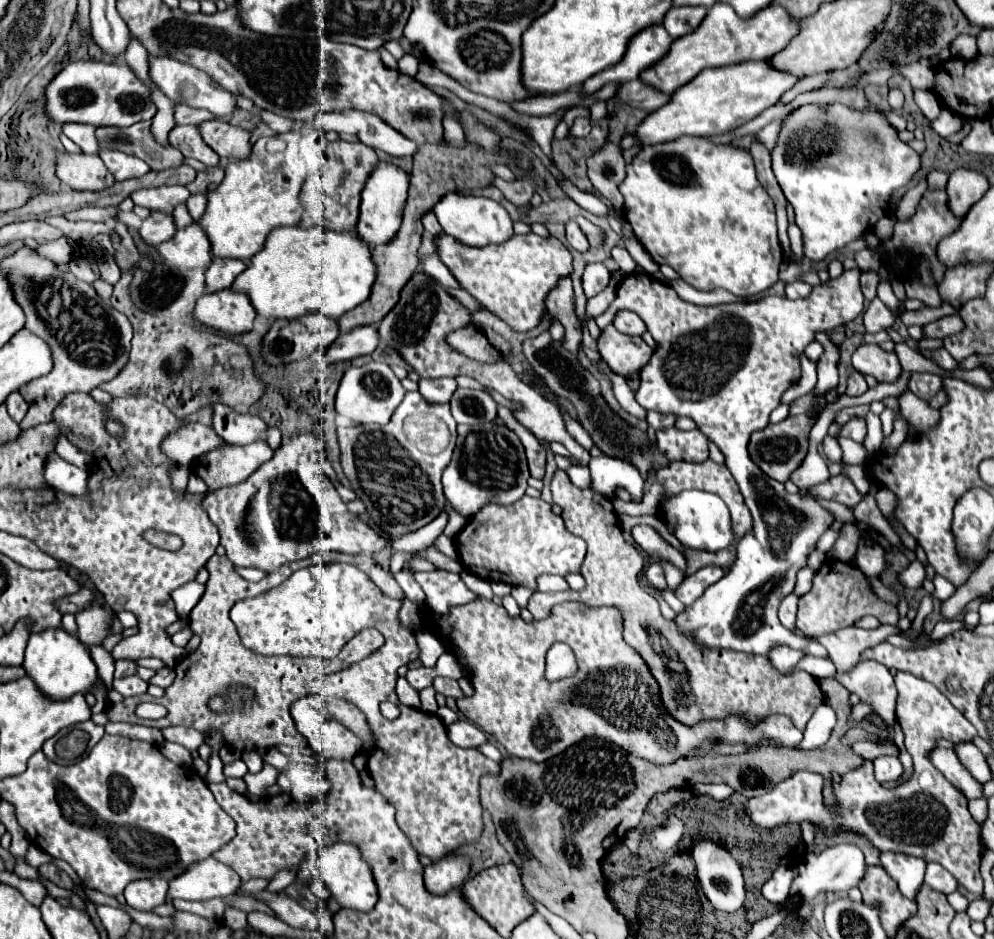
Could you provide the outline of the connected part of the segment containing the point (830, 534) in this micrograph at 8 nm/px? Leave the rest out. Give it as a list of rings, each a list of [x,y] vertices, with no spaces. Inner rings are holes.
[[[828,529],[820,539],[818,539],[818,543],[816,543],[816,549],[820,549],[820,551],[830,551],[830,547],[834,545],[834,541],[836,541],[836,537],[838,537],[838,533],[836,531],[832,531],[832,529]]]

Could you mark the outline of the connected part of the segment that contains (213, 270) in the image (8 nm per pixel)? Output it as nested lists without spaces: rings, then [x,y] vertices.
[[[212,259],[210,267],[206,269],[206,293],[216,293],[232,287],[234,279],[246,269],[244,261],[236,259]]]

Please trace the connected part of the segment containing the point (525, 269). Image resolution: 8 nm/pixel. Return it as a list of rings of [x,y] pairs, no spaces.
[[[440,233],[434,239],[440,261],[460,281],[460,285],[480,301],[490,313],[504,319],[516,331],[528,331],[538,325],[544,311],[544,299],[558,279],[572,273],[572,255],[558,239],[542,239],[534,233],[512,235],[500,245],[470,247]]]

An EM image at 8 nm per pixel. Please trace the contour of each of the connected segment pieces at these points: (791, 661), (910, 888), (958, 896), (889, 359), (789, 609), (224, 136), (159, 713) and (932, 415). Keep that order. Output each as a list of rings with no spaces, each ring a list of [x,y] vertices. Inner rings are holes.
[[[776,645],[776,647],[772,647],[770,651],[768,651],[768,661],[770,661],[770,665],[776,669],[776,671],[780,671],[780,673],[792,673],[792,669],[798,665],[798,661],[802,659],[802,653],[800,651],[794,651],[794,649],[790,649],[790,647],[784,647],[784,645]]]
[[[880,853],[880,863],[884,871],[898,883],[898,889],[908,899],[916,899],[922,883],[924,883],[924,871],[926,861],[908,857],[908,855],[896,855],[896,853]]]
[[[954,891],[948,895],[948,903],[952,905],[954,911],[964,911],[968,907],[968,899],[960,893],[960,891]]]
[[[862,343],[852,353],[852,365],[864,375],[876,377],[880,383],[896,383],[902,369],[896,353],[886,353],[878,345]]]
[[[793,592],[782,599],[778,608],[778,617],[780,622],[787,629],[793,630],[795,628],[799,597]]]
[[[212,119],[208,123],[200,125],[204,141],[220,155],[220,157],[236,157],[244,159],[252,151],[250,143],[250,131],[242,127],[234,127],[230,123]]]
[[[140,703],[138,705],[138,717],[142,717],[142,719],[160,719],[164,715],[166,715],[166,711],[158,703]]]
[[[908,389],[898,397],[900,413],[908,419],[908,423],[916,429],[916,433],[928,433],[940,421],[940,411],[930,407],[928,401],[916,397]]]

